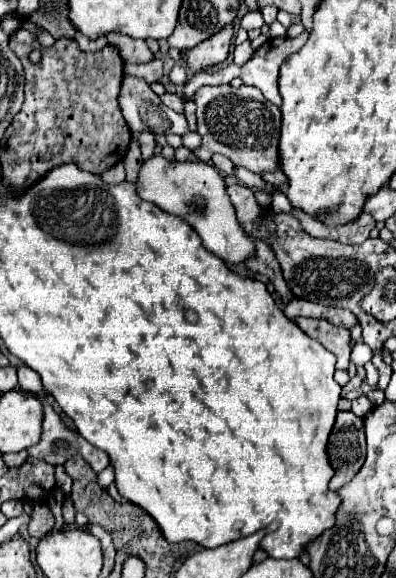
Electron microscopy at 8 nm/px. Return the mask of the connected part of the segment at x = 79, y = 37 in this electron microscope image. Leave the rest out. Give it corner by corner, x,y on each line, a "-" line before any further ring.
80,31
75,32
75,40
82,51
97,51
108,44
106,37
99,37
96,40
91,40
85,37

